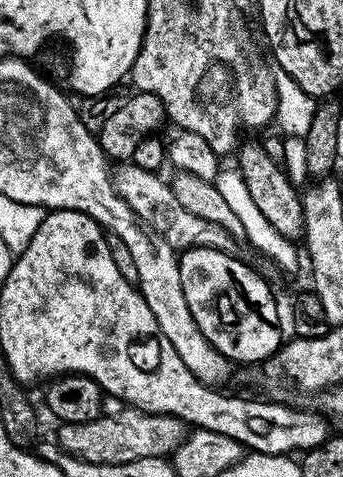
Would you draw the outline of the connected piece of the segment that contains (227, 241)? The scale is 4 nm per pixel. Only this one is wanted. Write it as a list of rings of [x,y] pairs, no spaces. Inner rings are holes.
[[[122,161],[112,171],[113,184],[117,196],[123,198],[131,210],[135,211],[141,223],[159,234],[176,252],[185,251],[192,247],[217,248],[220,252],[234,253],[237,238],[217,222],[208,222],[198,218],[189,210],[185,210],[176,198],[172,185],[163,180],[158,173],[143,170],[133,161]]]

